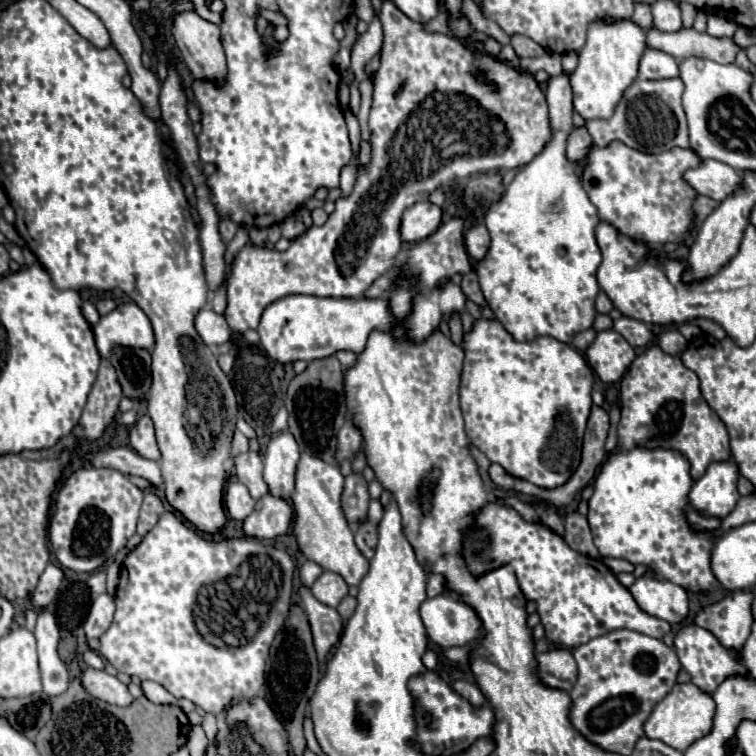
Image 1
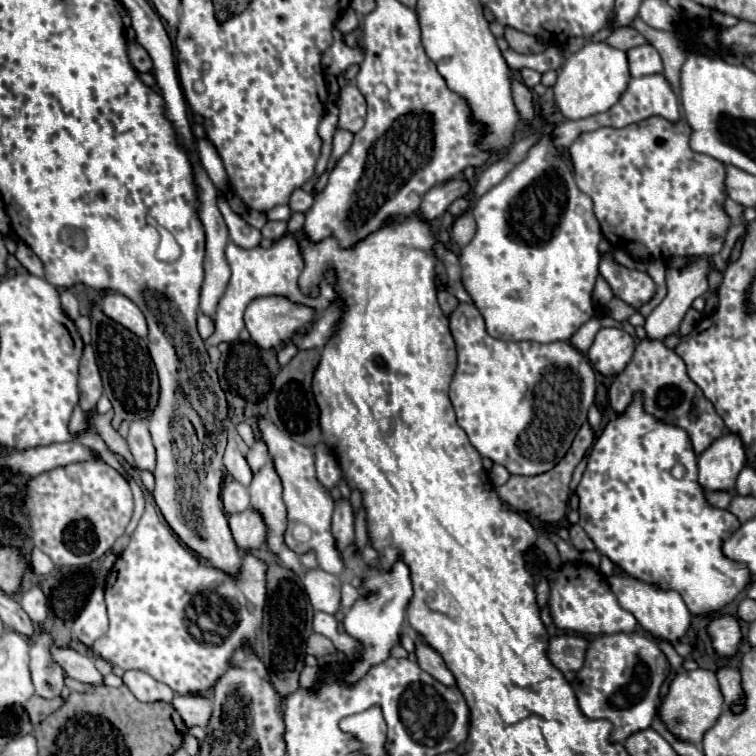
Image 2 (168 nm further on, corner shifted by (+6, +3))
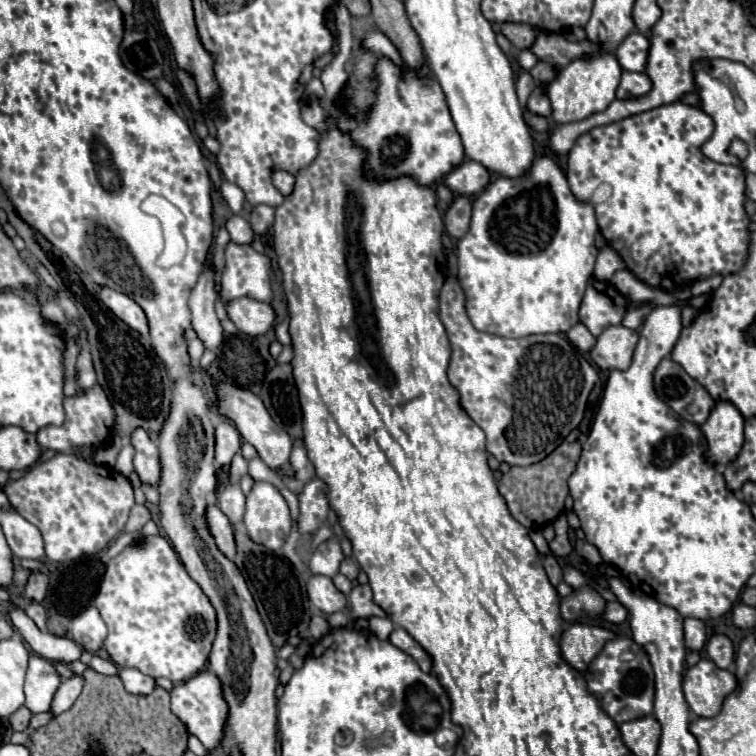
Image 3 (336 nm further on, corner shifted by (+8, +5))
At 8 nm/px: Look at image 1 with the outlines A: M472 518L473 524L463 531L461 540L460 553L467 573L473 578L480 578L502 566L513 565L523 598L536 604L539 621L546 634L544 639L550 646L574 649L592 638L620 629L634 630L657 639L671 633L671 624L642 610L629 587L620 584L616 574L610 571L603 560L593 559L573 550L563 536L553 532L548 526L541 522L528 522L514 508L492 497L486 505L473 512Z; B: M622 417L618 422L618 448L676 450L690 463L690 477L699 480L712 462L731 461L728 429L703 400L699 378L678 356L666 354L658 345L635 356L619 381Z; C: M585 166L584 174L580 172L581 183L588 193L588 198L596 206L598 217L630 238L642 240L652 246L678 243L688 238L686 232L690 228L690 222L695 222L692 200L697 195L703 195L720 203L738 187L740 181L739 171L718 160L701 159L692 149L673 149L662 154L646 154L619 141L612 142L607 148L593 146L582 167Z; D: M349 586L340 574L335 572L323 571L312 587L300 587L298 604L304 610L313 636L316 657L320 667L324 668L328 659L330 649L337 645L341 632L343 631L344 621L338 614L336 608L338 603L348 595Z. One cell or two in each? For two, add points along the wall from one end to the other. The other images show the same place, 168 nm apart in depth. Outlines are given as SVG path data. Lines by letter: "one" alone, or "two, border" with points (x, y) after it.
A: one
B: one
C: two, border (701, 159), (696, 165), (689, 167), (682, 175), (682, 179), (697, 194)
D: two, border (310, 588), (309, 590), (317, 599), (335, 608)

